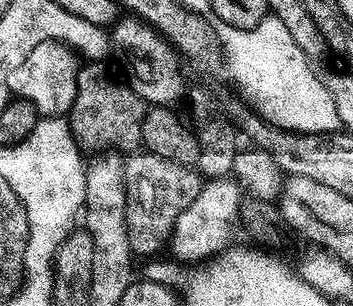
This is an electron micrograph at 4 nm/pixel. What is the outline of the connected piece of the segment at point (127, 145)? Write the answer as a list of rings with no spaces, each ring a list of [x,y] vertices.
[[[94,61],[87,67],[79,79],[77,96],[67,114],[77,145],[86,153],[93,152],[89,154],[138,151],[143,143],[144,116],[149,109],[146,101],[130,88],[128,81],[120,73],[118,75],[108,61]]]

